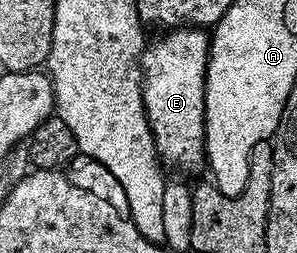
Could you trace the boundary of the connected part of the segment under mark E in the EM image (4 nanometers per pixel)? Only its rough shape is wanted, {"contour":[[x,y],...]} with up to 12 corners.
{"contour":[[175,27],[141,56],[162,164],[205,163],[210,36]]}

